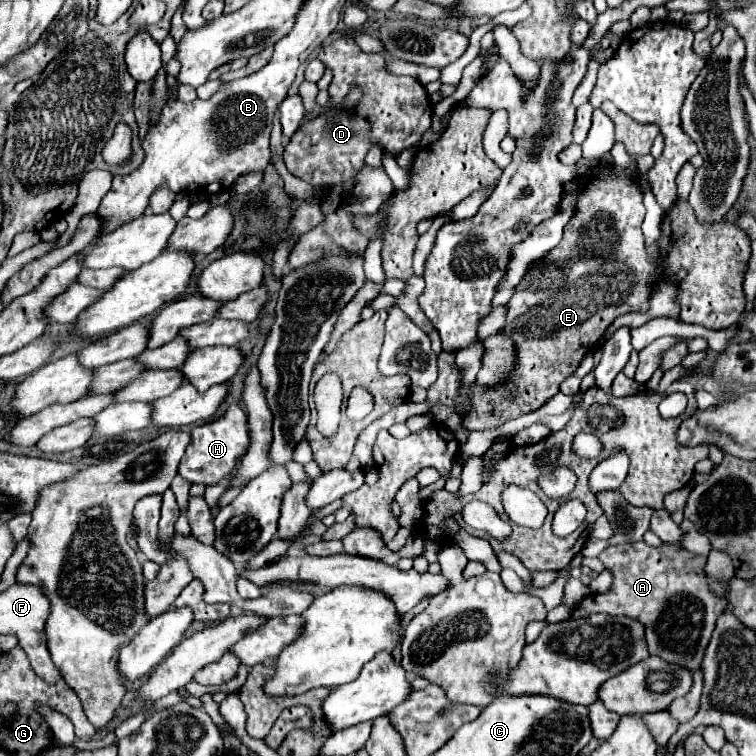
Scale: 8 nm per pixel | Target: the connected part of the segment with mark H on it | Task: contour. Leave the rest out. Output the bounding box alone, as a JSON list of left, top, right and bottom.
[178,404,250,486]

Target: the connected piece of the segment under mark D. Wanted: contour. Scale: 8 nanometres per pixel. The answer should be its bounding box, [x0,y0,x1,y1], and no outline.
[284,36,432,186]

